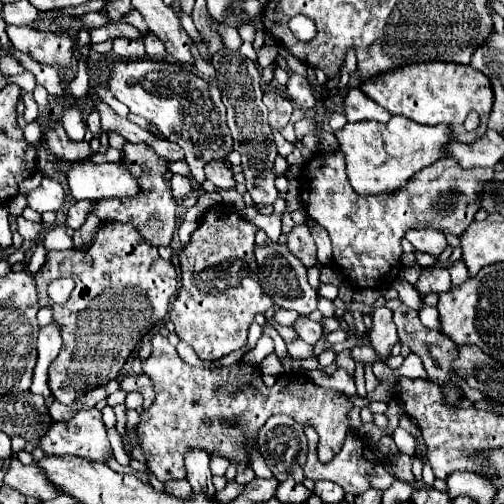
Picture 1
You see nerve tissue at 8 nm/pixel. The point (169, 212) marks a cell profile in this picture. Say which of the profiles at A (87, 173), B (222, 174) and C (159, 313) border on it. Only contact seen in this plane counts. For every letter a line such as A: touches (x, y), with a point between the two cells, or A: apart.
A: touches (126, 195)
B: apart
C: touches (136, 230)

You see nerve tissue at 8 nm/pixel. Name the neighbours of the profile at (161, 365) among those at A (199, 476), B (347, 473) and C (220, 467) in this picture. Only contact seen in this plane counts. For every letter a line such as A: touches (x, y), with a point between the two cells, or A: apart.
A: touches (185, 454)
B: touches (318, 443)
C: touches (220, 455)

